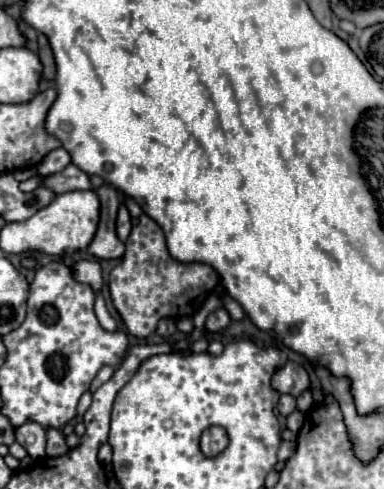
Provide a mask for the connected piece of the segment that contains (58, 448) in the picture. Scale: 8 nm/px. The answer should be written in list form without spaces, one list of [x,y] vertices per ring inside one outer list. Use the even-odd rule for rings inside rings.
[[[47,428],[45,454],[47,454],[47,456],[63,456],[67,450],[69,450],[69,446],[65,444],[65,438],[63,438],[61,430],[57,430],[57,428]]]

